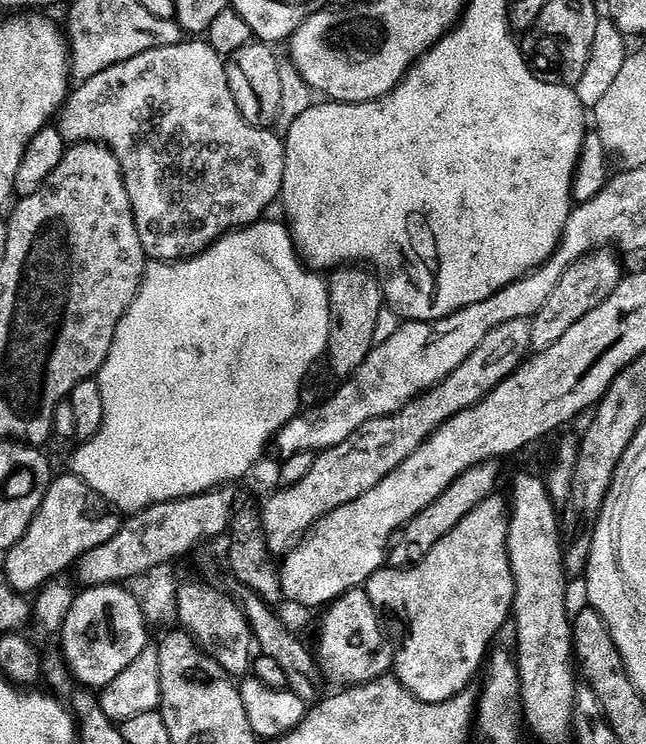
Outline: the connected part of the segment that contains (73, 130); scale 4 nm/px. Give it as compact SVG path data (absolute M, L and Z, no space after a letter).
M192 38L187 42L158 50L146 50L146 54L138 54L138 58L130 58L110 70L102 70L102 74L96 74L94 78L77 83L69 91L64 107L60 109L58 119L54 124L69 145L103 144L114 154L114 158L118 158L118 166L124 175L126 194L130 194L130 206L134 214L134 222L138 226L138 238L142 238L144 254L149 261L185 261L200 255L211 244L215 244L220 237L241 228L247 228L249 224L257 223L267 213L264 211L275 200L277 203L281 199L284 190L284 175L286 174L284 140L276 137L275 131L255 128L246 122L246 118L242 118L238 110L238 102L234 102L234 94L230 90L225 57L217 54L203 39Z

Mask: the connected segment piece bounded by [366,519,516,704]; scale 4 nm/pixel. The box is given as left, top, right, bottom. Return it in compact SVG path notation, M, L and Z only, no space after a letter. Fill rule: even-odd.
M466 519L454 526L421 564L403 570L385 566L366 585L377 610L393 612L408 624L408 637L394 656L394 675L411 696L427 704L452 700L475 676L477 679L493 647L492 639L513 615L516 583L508 567L508 553L488 544L487 530L472 528L472 523Z

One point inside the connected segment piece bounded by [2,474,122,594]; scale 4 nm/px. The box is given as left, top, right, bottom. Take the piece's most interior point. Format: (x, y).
(73, 519)

